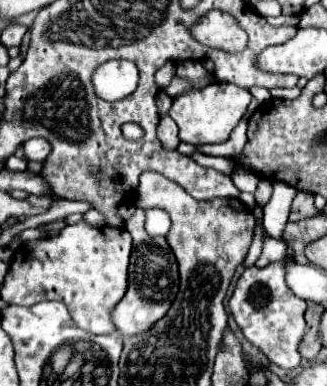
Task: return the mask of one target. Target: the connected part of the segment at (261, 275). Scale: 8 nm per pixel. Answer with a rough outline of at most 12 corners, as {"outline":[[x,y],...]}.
{"outline":[[287,253],[241,273],[229,311],[271,363],[295,369],[307,303]]}

